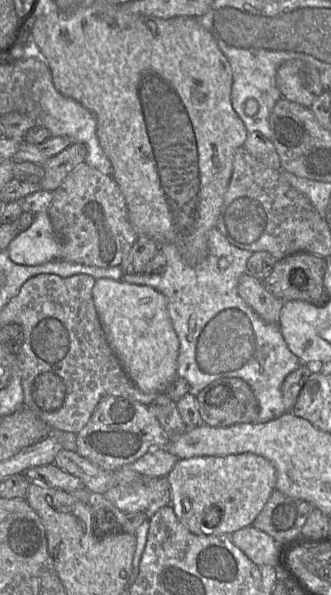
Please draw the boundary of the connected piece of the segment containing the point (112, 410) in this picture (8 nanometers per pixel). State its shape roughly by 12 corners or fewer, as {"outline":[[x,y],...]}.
{"outline":[[103,397],[76,452],[115,472],[170,440],[148,405]]}

